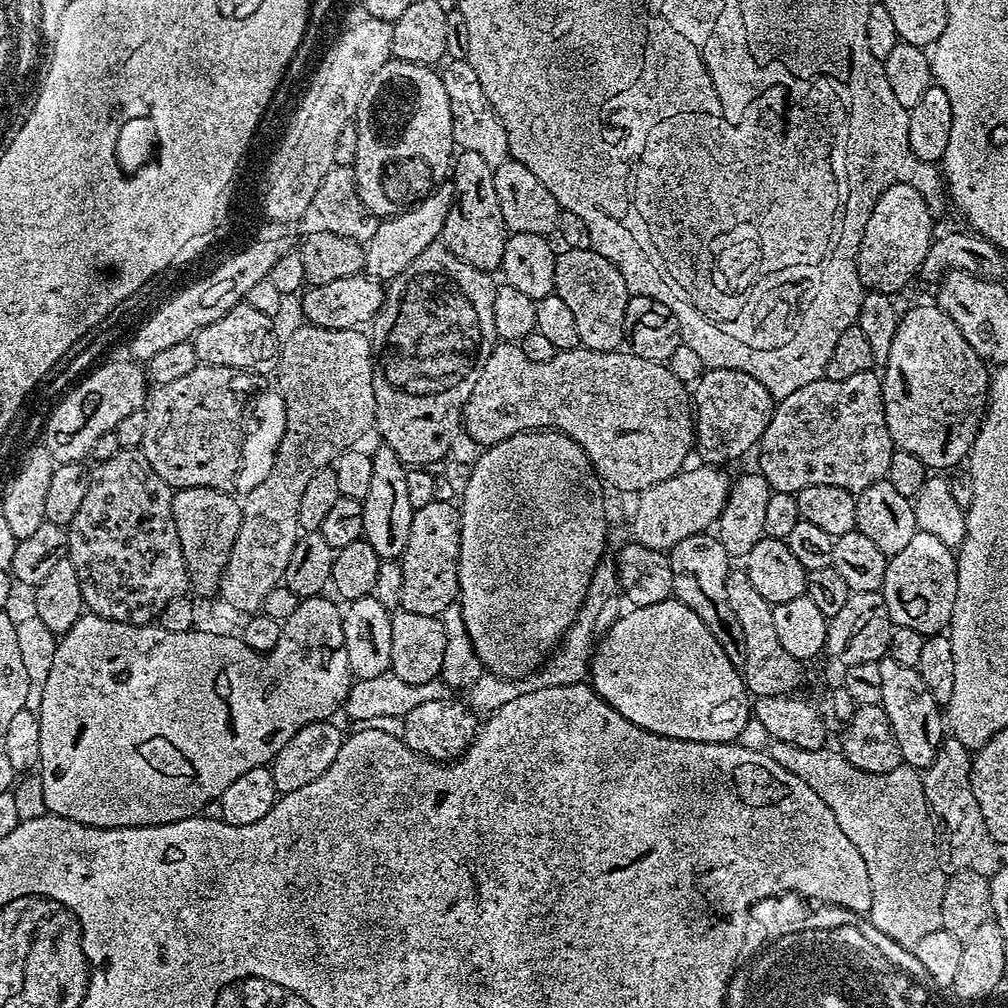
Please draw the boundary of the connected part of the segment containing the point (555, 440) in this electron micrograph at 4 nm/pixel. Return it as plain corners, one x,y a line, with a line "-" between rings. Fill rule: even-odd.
541,430
523,432
514,438
508,438
498,444
491,444
476,460
468,481
464,484
464,501
459,501
460,510
460,565
458,566
458,582
460,583
459,604
466,622
466,631
473,642
474,650
483,667
495,676
514,680
535,672
553,653
554,649
566,634
569,626
575,622
575,616
586,598
587,587
591,576
595,573
600,557
605,555
604,539
608,536
608,520
604,517
605,485
592,469
588,454
566,434

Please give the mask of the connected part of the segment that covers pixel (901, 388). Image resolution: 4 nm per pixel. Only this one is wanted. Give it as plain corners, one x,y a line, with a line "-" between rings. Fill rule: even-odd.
928,302
928,304
916,304
909,312
905,311
901,315
898,330
894,334
894,343
890,346
890,358
882,365
882,383
886,426
890,430
893,445
899,451
914,454
914,458
918,458
918,462
922,462
930,470
948,470
944,468
952,470
967,461
968,454
974,446
974,438
980,429
980,423
984,420
984,412
988,408
990,368
986,361
970,346
970,342
966,342
966,338
962,338
962,330
958,330
958,326
954,326
954,318
950,318
950,314
946,314
941,308
936,307
935,303

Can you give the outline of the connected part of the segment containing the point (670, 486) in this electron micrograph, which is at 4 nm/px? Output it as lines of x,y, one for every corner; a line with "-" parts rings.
705,464
698,466
692,470
685,469
639,495
632,520
635,543
648,549
668,552
683,538
701,535
717,521
730,490
731,477
721,467

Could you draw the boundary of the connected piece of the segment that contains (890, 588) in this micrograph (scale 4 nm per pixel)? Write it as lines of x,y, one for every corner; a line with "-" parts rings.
917,530
913,538
898,554
887,557
885,580
883,584
886,610
890,610
890,618
895,626
910,626
910,630
918,630
923,636
935,636
943,633
952,622
954,614
954,598
958,594
958,570
956,569
956,552
946,546
946,542
934,538
934,534
926,534

